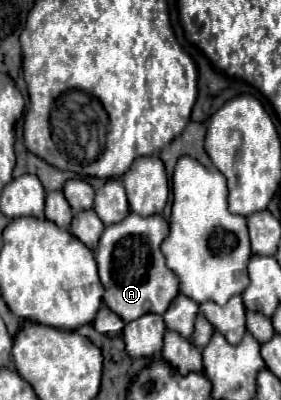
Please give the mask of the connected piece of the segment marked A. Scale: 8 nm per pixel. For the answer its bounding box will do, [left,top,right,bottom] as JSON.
[95,212,179,322]

